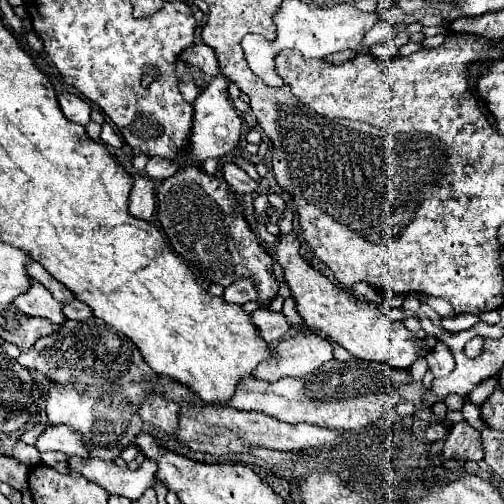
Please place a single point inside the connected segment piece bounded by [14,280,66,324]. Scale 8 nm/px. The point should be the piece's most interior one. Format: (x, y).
(37, 301)

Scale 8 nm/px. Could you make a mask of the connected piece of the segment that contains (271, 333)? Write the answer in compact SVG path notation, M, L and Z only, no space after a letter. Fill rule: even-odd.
M258 308L252 312L252 322L260 330L262 338L270 344L276 344L292 328L284 312L274 312L272 308Z

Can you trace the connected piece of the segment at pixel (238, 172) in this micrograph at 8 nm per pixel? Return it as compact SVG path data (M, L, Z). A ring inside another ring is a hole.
M224 164L224 178L236 194L252 194L258 190L258 184L236 164Z

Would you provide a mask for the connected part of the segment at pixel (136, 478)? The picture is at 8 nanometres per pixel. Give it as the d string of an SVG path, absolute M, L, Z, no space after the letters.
M70 456L68 464L84 474L88 480L100 484L104 490L110 494L120 494L130 500L140 498L146 488L154 484L154 474L158 470L156 460L146 458L138 470L128 470L120 468L114 462L104 462L104 460L92 460L92 458L80 458L80 456Z

